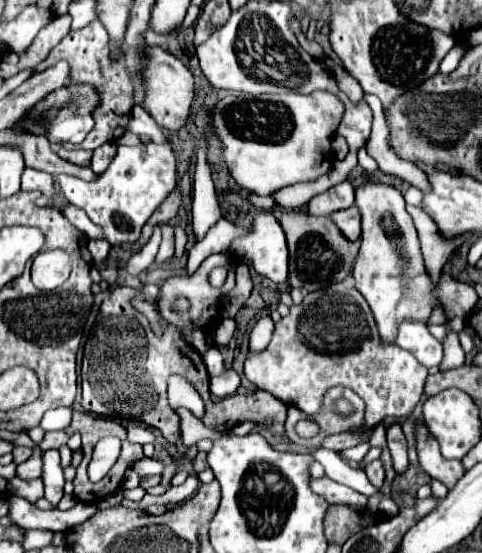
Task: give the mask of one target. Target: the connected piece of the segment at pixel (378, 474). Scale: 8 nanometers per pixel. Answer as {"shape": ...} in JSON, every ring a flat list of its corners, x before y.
{"shape":[[376,460,376,462,368,464,368,466,366,466,366,476,368,476,368,480,370,480,376,488,380,488,382,482,384,482,384,468,382,468,382,462]]}

